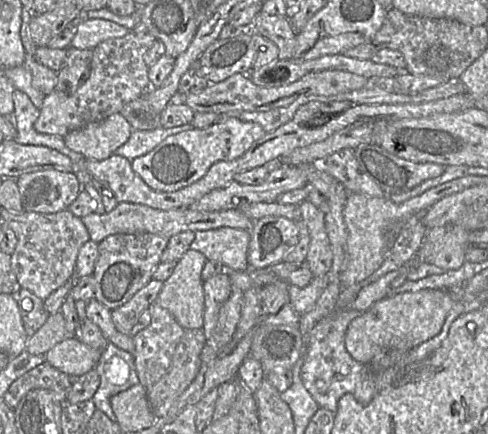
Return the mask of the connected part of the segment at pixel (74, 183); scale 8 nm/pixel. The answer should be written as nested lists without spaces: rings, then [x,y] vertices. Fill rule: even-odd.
[[[44,170],[16,179],[24,212],[56,213],[67,209],[82,189],[73,171]]]

